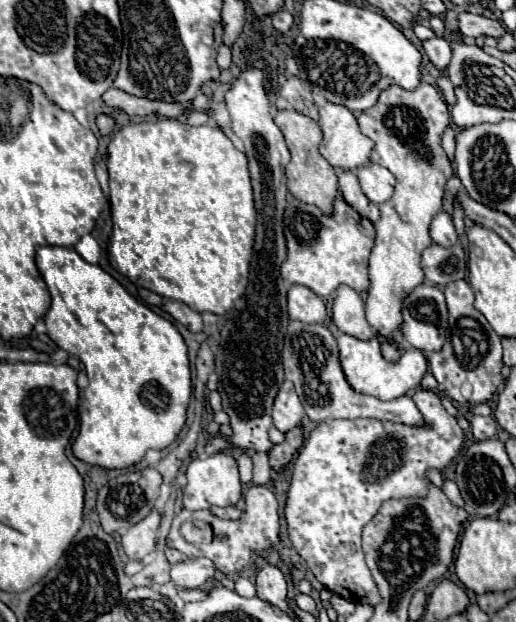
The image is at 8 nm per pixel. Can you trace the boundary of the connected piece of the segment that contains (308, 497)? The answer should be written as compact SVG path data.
M417 389L413 401L421 409L423 417L431 423L431 429L415 429L377 419L329 419L319 423L309 433L293 463L285 503L285 521L291 545L307 561L307 567L323 587L353 603L377 605L381 601L361 549L363 527L375 517L383 501L425 495L429 485L425 469L445 469L463 445L463 429L457 425L457 419L445 411L437 393Z

